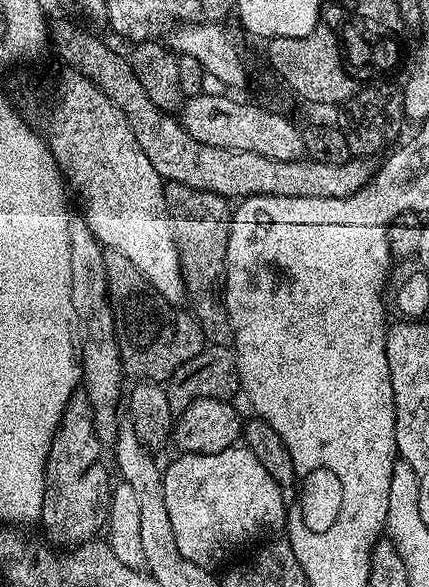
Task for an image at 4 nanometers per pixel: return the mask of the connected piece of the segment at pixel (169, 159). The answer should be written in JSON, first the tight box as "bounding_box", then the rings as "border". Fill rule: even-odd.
{"bounding_box":[49,18,372,200],"border":[[[59,18],[50,23],[49,42],[53,50],[55,46],[64,67],[84,74],[90,82],[97,84],[97,88],[101,88],[101,92],[105,92],[105,96],[109,96],[109,100],[113,100],[113,104],[117,104],[117,108],[121,108],[125,120],[129,120],[129,128],[133,128],[133,136],[137,136],[137,144],[141,144],[141,152],[149,156],[149,164],[153,164],[167,182],[220,194],[228,200],[242,200],[252,198],[254,194],[344,198],[353,196],[353,192],[371,179],[372,163],[358,156],[352,156],[345,164],[321,164],[310,160],[282,162],[257,156],[257,152],[252,150],[226,150],[201,144],[201,140],[193,140],[193,136],[185,132],[178,117],[157,108],[157,104],[145,96],[145,87],[141,80],[137,80],[137,72],[133,72],[130,61],[124,55],[122,58],[113,47],[106,46],[97,35],[82,30],[67,18]]]}

